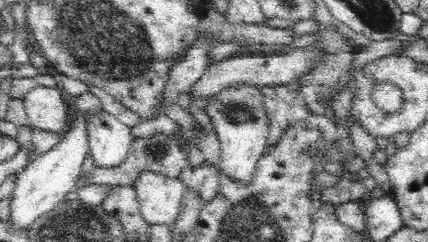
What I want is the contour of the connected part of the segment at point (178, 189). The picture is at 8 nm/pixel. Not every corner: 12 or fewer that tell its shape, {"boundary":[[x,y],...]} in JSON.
{"boundary":[[142,171],[132,188],[151,225],[176,221],[186,192],[177,179]]}

